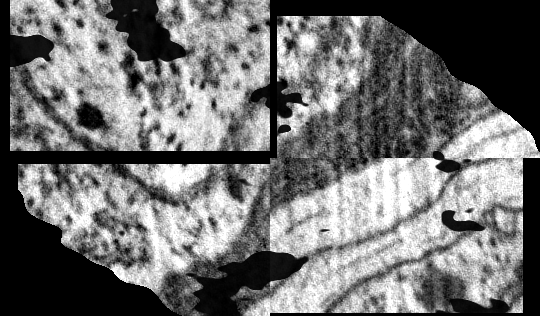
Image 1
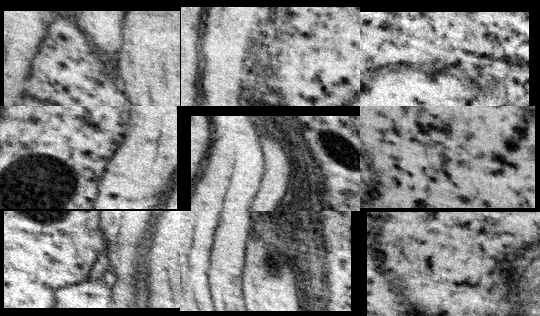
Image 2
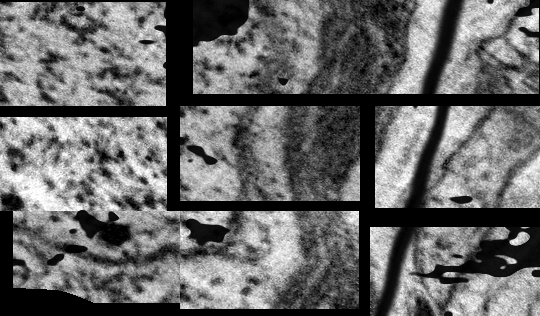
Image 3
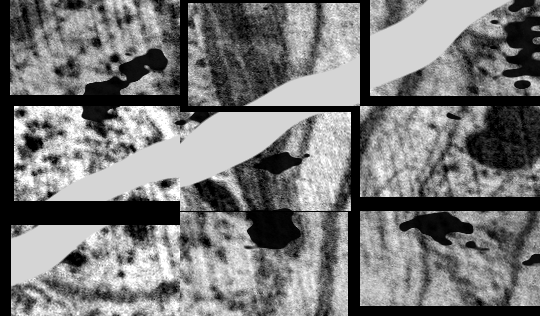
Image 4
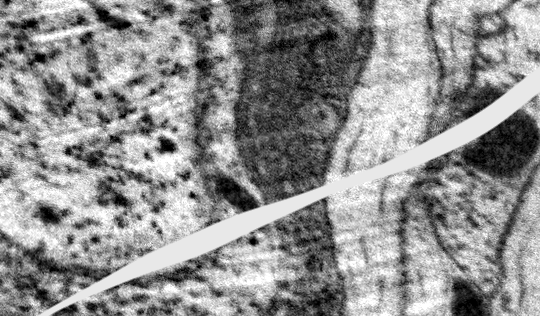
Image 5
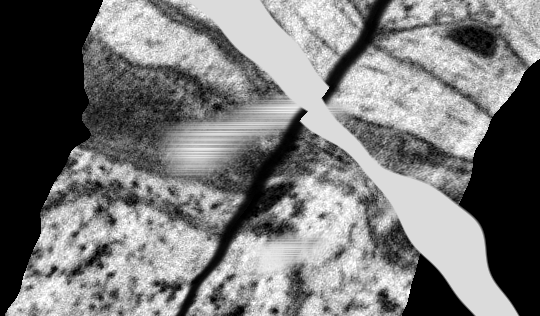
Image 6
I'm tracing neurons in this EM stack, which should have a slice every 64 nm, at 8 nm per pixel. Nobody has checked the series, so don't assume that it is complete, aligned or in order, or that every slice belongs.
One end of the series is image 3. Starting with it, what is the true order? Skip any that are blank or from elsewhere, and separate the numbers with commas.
3, 1, 5, 6, 4, 2

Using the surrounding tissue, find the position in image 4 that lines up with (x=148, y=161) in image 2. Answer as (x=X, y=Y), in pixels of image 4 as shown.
(x=398, y=161)

